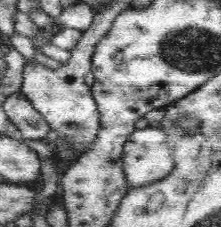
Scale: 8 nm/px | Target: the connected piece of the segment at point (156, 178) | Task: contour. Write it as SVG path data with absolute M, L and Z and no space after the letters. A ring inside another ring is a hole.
M161 127L134 129L122 149L121 162L128 192L164 181L174 167L165 132Z

